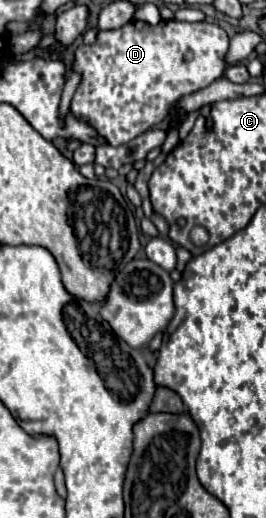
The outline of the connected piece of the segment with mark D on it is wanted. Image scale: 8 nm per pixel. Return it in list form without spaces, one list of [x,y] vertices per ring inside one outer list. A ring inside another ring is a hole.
[[[132,20],[116,30],[98,30],[96,42],[90,46],[78,46],[72,60],[72,70],[82,76],[76,94],[70,104],[74,118],[90,124],[98,136],[102,136],[110,146],[122,146],[150,130],[154,124],[162,124],[180,98],[198,92],[224,76],[224,56],[228,52],[226,32],[210,22],[182,22],[168,20],[152,26],[142,20]]]

